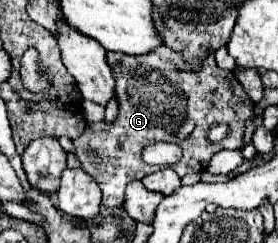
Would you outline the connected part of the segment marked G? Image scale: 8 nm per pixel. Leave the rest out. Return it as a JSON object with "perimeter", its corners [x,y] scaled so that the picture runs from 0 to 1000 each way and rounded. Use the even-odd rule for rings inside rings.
{"perimeter":[[[583,185],[583,193],[568,193],[568,202],[554,202],[554,210],[540,210],[540,218],[525,218],[525,226],[496,226],[496,235],[468,235],[468,226],[439,226],[439,218],[410,218],[410,210],[396,210],[388,218],[388,267],[396,267],[396,284],[403,284],[403,300],[410,300],[410,325],[417,325],[417,407],[424,407],[424,490],[410,498],[410,523],[396,523],[396,514],[381,514],[381,506],[317,506],[309,514],[309,539],[302,539],[302,556],[288,556],[281,572],[266,572],[266,605],[273,605],[273,638],[288,646],[288,654],[309,654],[309,638],[317,638],[317,621],[338,621],[345,638],[360,638],[360,663],[345,671],[345,679],[295,679],[295,695],[309,695],[338,737],[345,737],[345,753],[360,761],[360,786],[367,786],[367,827],[374,827],[374,844],[381,852],[439,852],[439,827],[446,827],[446,786],[453,786],[453,761],[468,753],[468,745],[504,745],[511,728],[525,728],[540,704],[547,704],[547,687],[540,679],[525,679],[518,663],[511,663],[511,613],[518,605],[532,605],[540,588],[568,588],[568,580],[619,580],[619,564],[597,547],[604,531],[633,531],[633,523],[647,523],[662,498],[698,498],[705,506],[705,531],[691,539],[691,556],[676,564],[676,572],[662,572],[662,580],[640,580],[640,588],[655,588],[655,654],[619,687],[647,728],[662,728],[669,712],[719,712],[719,704],[734,704],[741,695],[741,679],[748,679],[748,663],[763,654],[763,638],[777,638],[784,621],[799,621],[799,613],[856,613],[856,605],[871,605],[871,572],[878,572],[878,506],[885,506],[885,490],[899,490],[906,481],[906,465],[914,465],[914,424],[899,416],[899,399],[885,391],[885,374],[871,366],[871,350],[863,350],[863,333],[849,325],[849,309],[835,300],[835,292],[806,292],[806,284],[784,284],[777,276],[777,251],[770,251],[770,226],[748,226],[741,243],[734,243],[734,267],[727,267],[727,284],[719,292],[683,292],[683,284],[669,284],[669,267],[662,267],[662,251],[655,251],[655,235],[640,226],[640,218],[626,218],[619,202],[604,202],[597,185]],[[770,506],[813,506],[820,523],[827,523],[827,547],[820,547],[820,564],[813,572],[799,572],[791,588],[748,588],[748,572],[741,572],[741,547],[748,547],[748,531],[755,531],[755,514],[770,514]]]}

